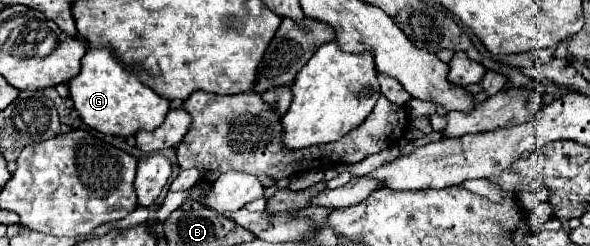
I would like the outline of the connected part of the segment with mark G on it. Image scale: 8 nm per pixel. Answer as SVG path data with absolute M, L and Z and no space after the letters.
M90 47L82 59L80 73L68 83L70 99L80 119L106 135L136 135L138 131L156 129L166 113L170 111L170 103L154 93L150 87L142 85L138 77L124 69L124 65L112 55L110 49L94 49Z

